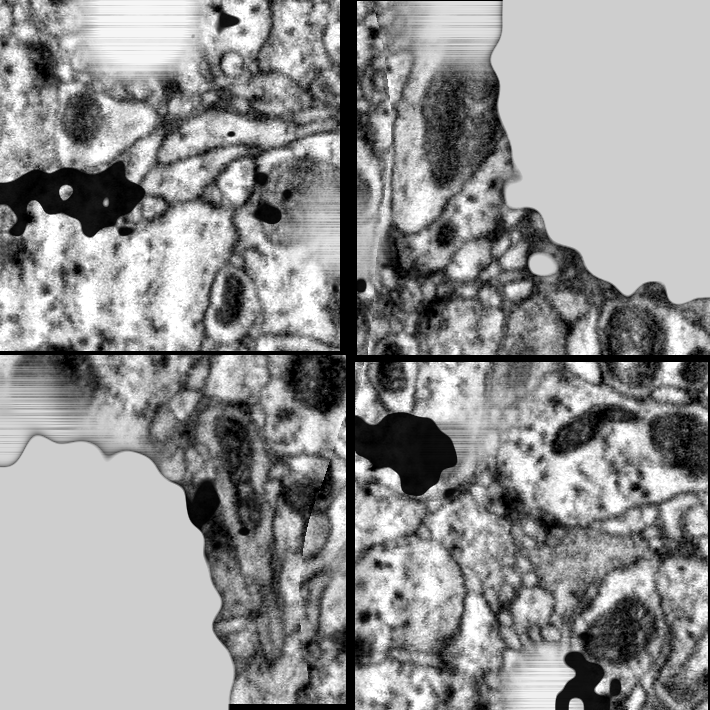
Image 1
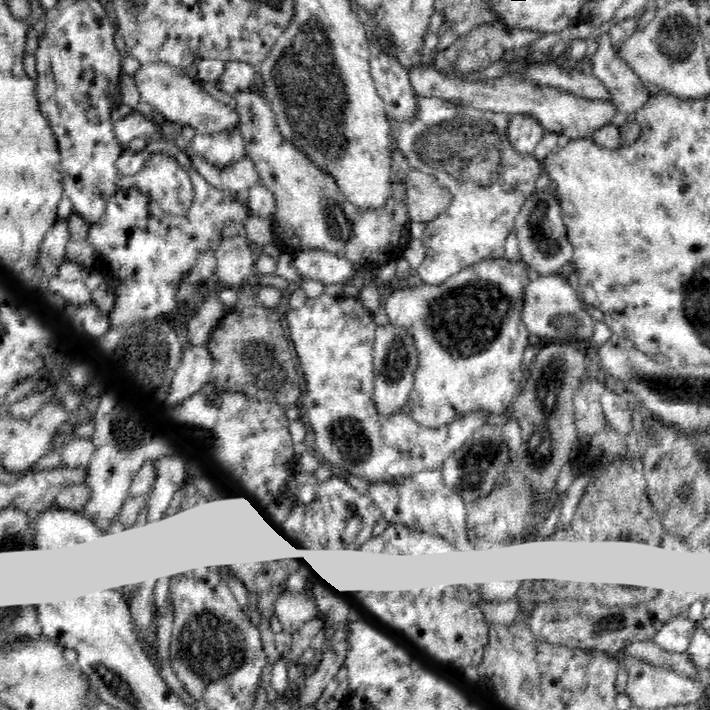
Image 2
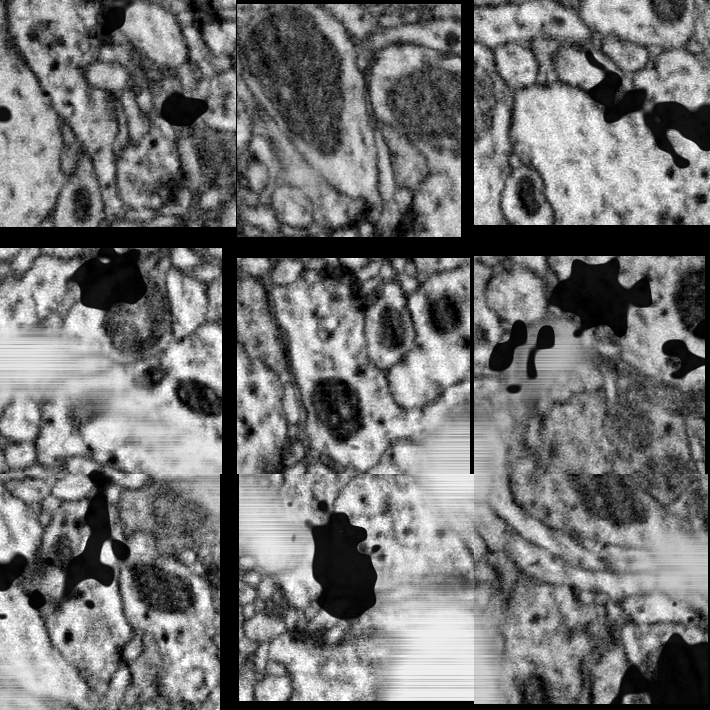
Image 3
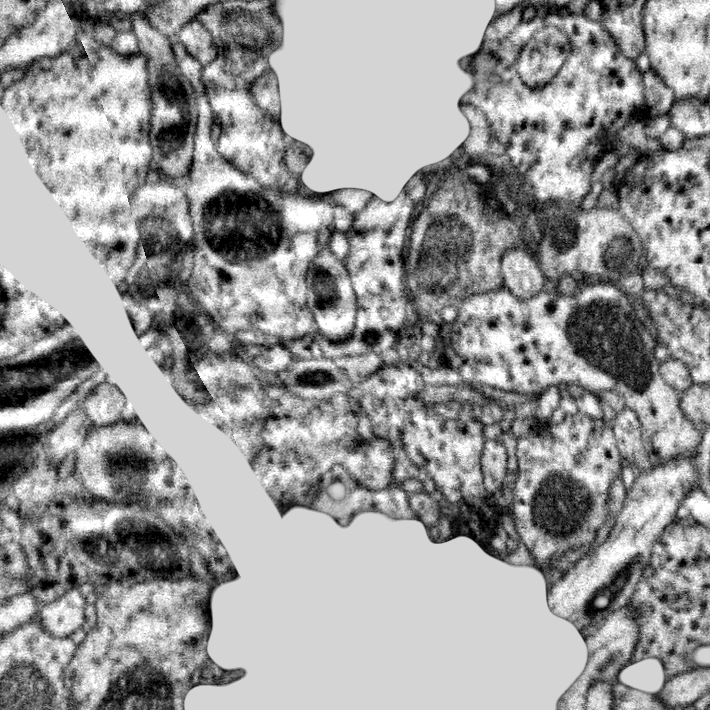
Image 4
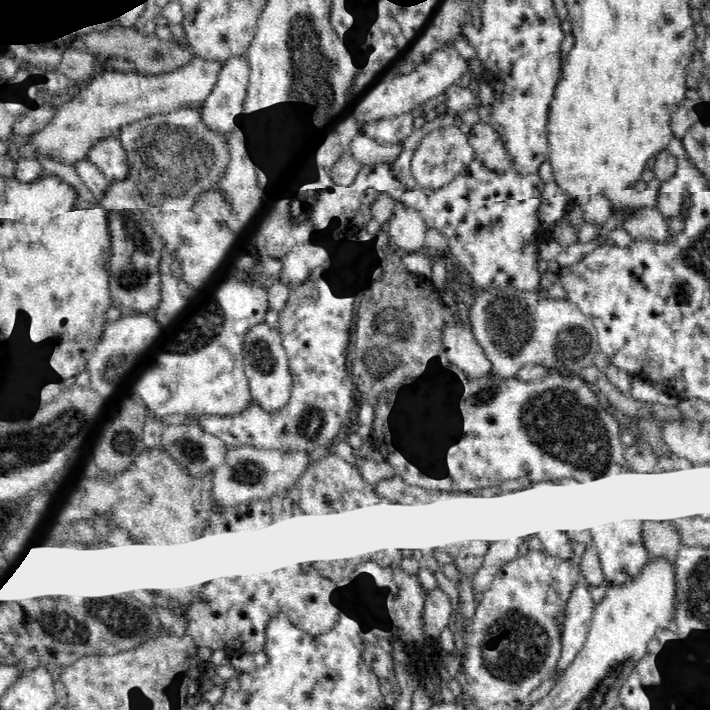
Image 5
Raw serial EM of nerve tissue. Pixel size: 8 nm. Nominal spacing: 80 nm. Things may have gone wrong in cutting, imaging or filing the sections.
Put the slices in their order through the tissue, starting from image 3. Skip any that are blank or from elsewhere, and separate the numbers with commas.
3, 1, 2, 5, 4

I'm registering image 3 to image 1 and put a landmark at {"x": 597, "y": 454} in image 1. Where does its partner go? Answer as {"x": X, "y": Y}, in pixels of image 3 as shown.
{"x": 174, "y": 418}

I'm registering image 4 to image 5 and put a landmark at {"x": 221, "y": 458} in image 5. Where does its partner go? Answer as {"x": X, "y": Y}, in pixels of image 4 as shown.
{"x": 287, "y": 368}

